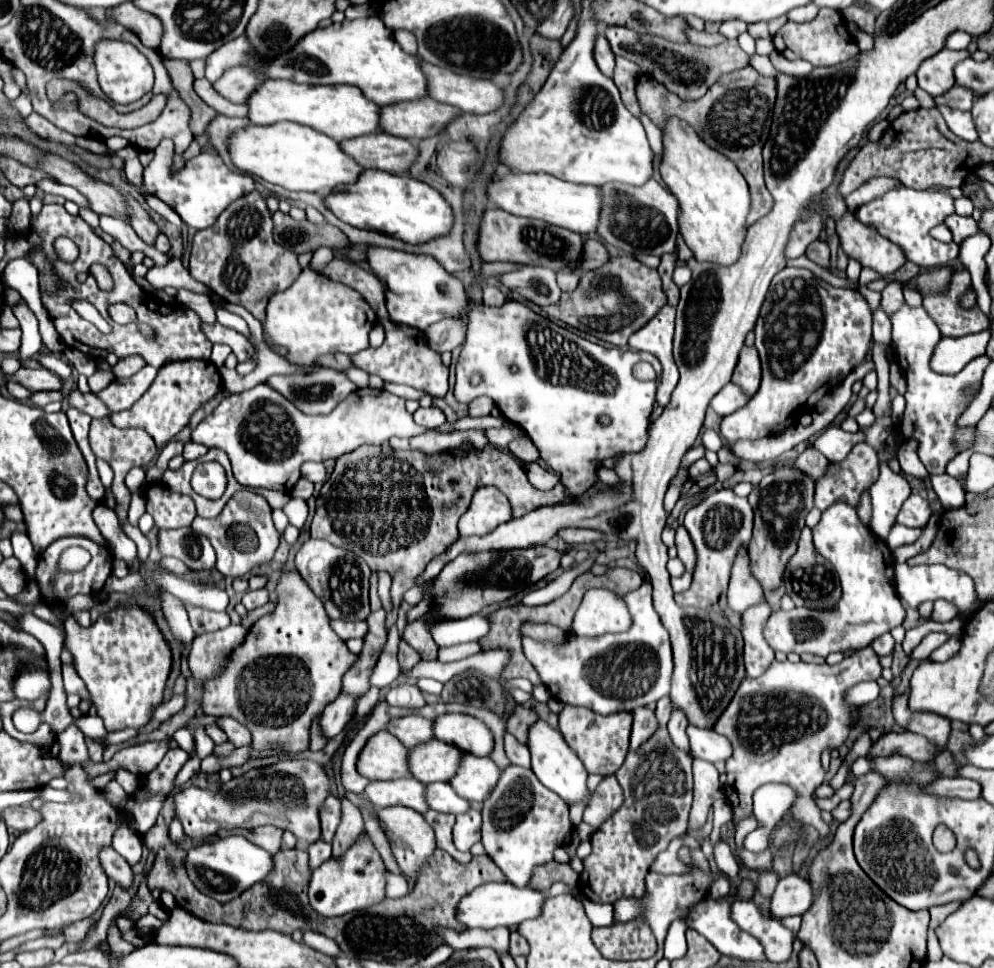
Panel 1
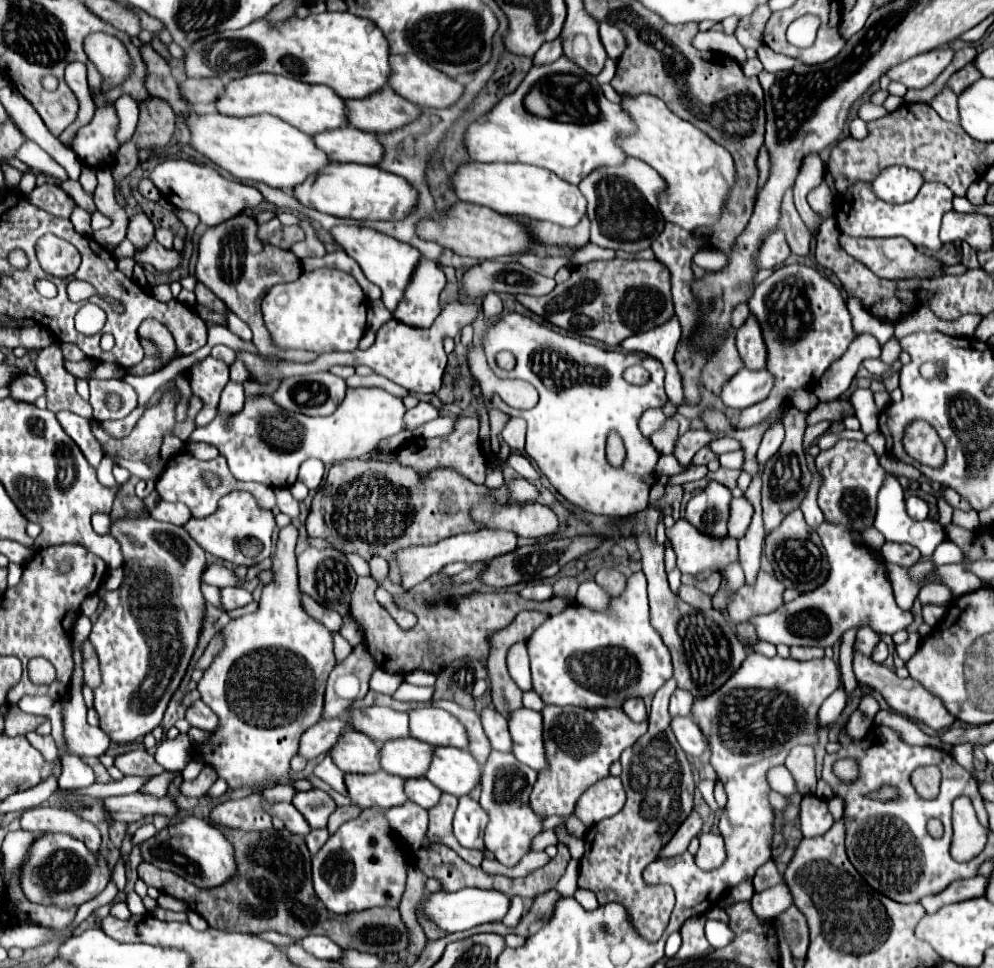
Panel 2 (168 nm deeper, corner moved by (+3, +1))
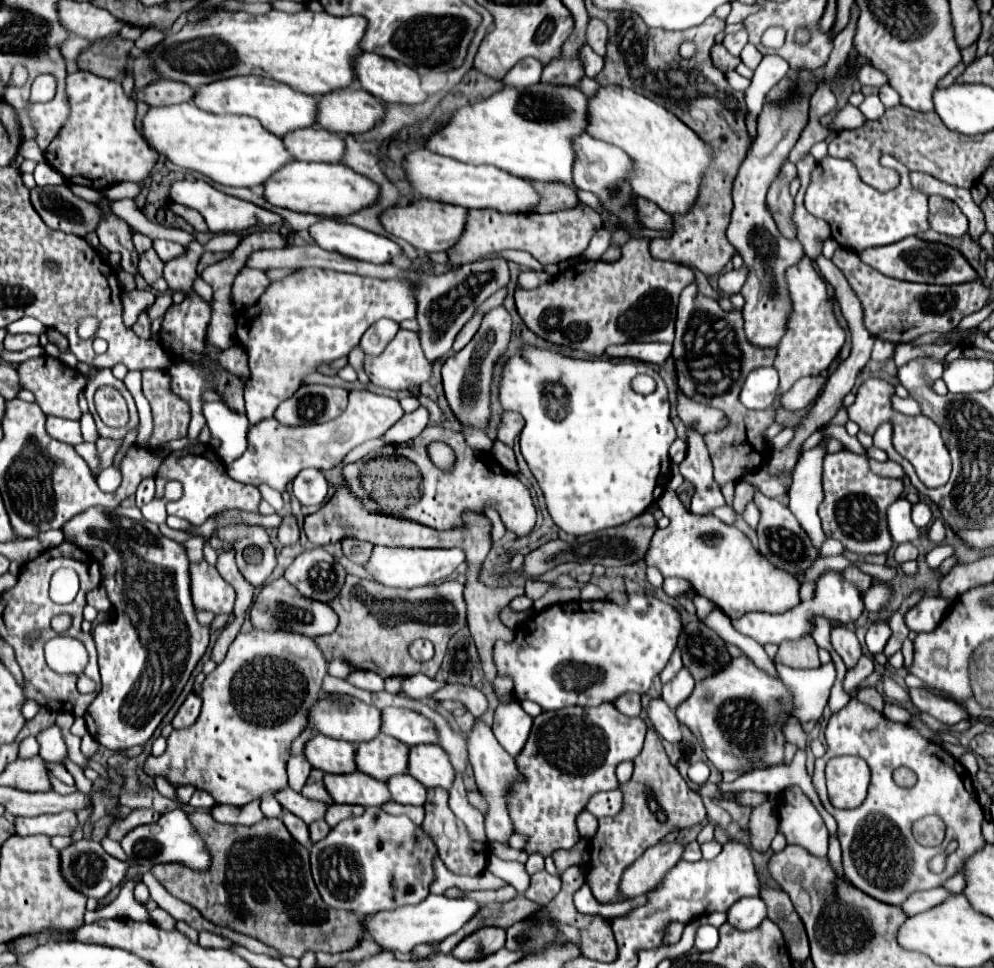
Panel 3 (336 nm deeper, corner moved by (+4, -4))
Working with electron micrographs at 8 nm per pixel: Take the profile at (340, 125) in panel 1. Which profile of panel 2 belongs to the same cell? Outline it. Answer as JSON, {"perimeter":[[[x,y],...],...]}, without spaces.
{"perimeter":[[[256,73],[256,75],[246,75],[242,79],[232,79],[224,87],[222,95],[216,99],[214,105],[216,105],[218,113],[230,115],[230,117],[248,117],[248,115],[270,113],[310,137],[322,133],[326,129],[336,129],[346,123],[344,99],[340,99],[330,87],[310,85],[310,83],[302,83],[298,79],[288,79],[282,75],[272,75],[272,73]]]}

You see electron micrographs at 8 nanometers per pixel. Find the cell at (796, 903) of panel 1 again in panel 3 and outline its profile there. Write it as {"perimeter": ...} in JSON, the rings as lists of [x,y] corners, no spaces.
{"perimeter":[[[755,896],[755,898],[741,898],[737,904],[731,906],[727,912],[727,922],[739,930],[753,930],[767,918],[767,904]]]}

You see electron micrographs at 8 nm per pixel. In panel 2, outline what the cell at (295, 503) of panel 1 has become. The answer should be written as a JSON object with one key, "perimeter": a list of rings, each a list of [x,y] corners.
{"perimeter":[[[276,487],[274,495],[276,495],[276,505],[282,513],[286,513],[290,517],[298,517],[298,513],[300,513],[298,501],[292,497],[292,493],[286,487]]]}

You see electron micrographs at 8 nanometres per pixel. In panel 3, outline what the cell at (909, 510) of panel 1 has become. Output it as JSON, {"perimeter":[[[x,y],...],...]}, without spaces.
{"perimeter":[[[917,502],[917,504],[913,506],[913,522],[915,522],[921,530],[925,530],[925,528],[929,526],[929,522],[931,522],[931,508],[929,508],[927,504],[923,504],[923,502]]]}

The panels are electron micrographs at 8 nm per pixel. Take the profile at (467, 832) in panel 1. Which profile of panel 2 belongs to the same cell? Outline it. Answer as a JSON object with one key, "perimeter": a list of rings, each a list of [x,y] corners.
{"perimeter":[[[470,795],[460,797],[456,817],[454,817],[454,835],[464,847],[484,849],[484,829],[488,823],[488,813],[474,801]]]}

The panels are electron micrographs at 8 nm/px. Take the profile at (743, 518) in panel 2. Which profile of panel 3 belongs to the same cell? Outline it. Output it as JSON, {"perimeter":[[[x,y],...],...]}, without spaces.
{"perimeter":[[[733,506],[717,508],[717,510],[713,510],[713,514],[715,514],[719,520],[723,520],[725,524],[735,524],[735,520],[737,520],[737,512],[733,510]]]}

